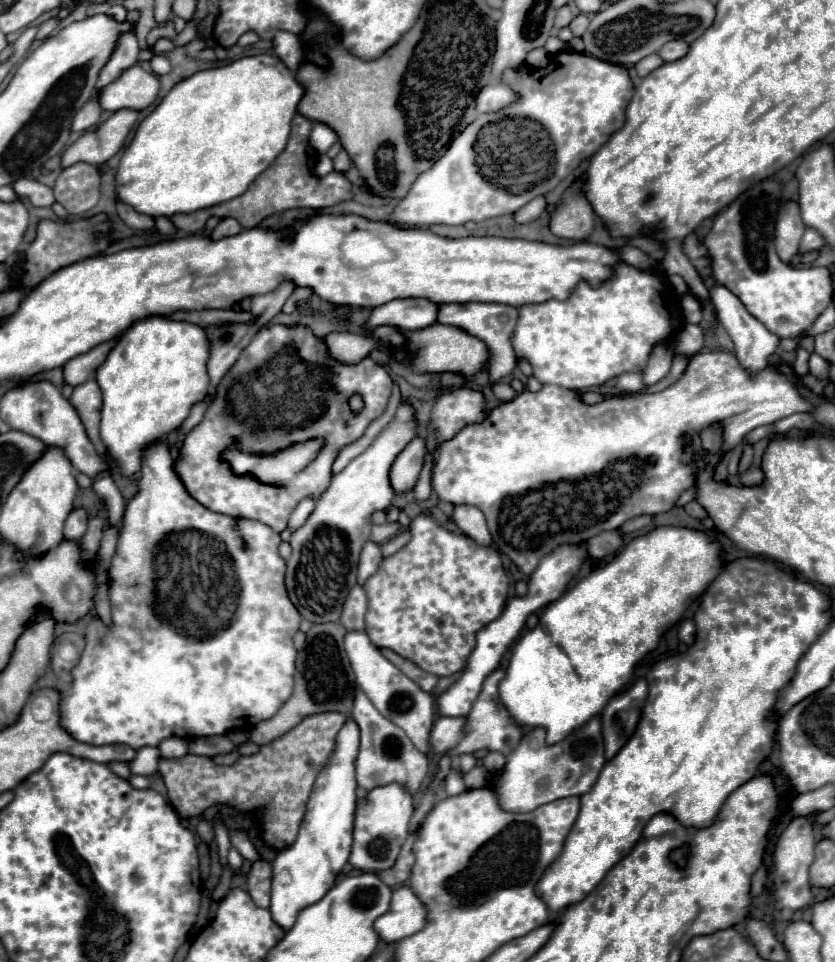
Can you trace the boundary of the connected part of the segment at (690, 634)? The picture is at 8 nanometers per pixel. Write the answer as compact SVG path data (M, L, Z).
M683 620L681 622L679 640L683 640L685 644L693 644L693 640L695 640L695 624L693 624L693 620Z

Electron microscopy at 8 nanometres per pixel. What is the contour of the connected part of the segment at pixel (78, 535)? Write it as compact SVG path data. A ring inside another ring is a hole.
M73 508L65 522L65 538L69 540L81 540L87 530L87 510L85 508Z

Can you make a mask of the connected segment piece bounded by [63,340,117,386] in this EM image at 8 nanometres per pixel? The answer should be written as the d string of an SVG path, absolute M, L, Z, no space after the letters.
M117 340L103 342L103 344L95 346L93 350L89 350L85 354L75 356L73 360L69 360L63 366L63 382L69 384L69 386L77 386L77 384L83 384L85 380L89 380L93 376L93 372L103 364L105 356L109 354L109 350L115 344L117 344Z

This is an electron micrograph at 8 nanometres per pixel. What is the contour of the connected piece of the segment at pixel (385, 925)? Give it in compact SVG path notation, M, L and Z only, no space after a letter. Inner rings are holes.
M401 886L393 892L391 908L387 914L375 920L375 930L385 942L399 942L425 926L425 904L413 896L409 886Z

